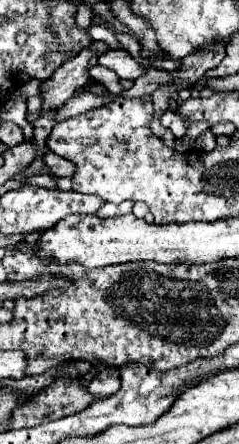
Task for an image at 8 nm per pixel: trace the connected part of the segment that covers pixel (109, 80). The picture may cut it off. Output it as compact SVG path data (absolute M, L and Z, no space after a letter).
M101 65L93 66L89 71L89 75L91 79L97 80L110 93L119 94L124 90L120 84L119 76Z

